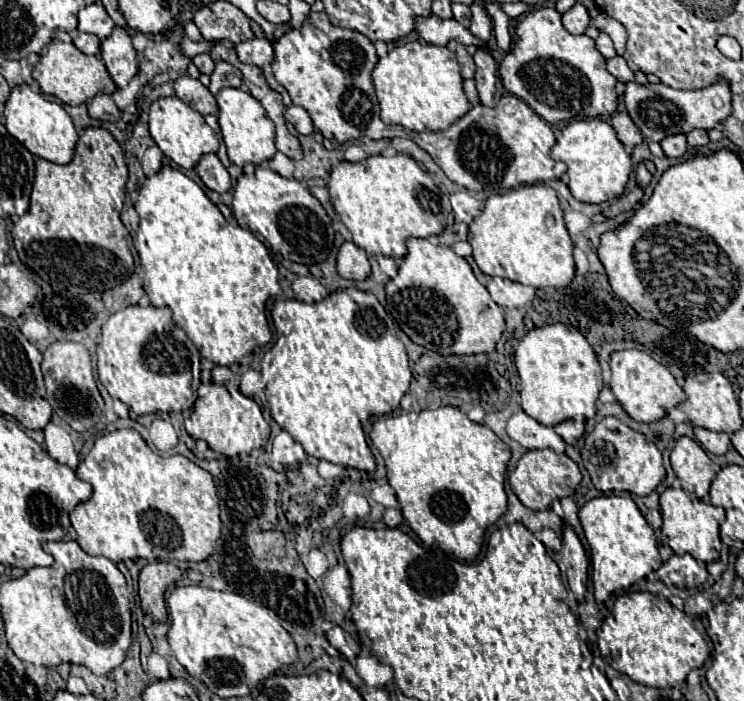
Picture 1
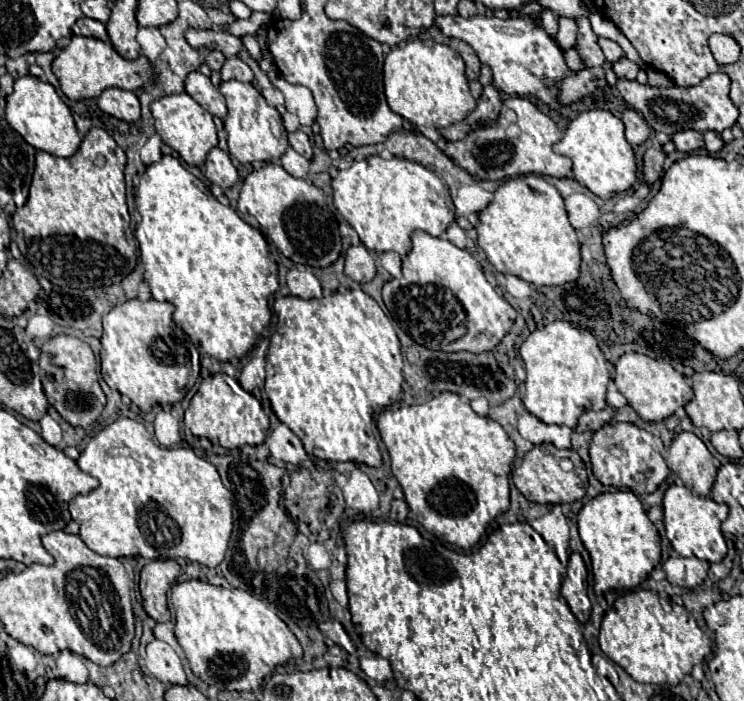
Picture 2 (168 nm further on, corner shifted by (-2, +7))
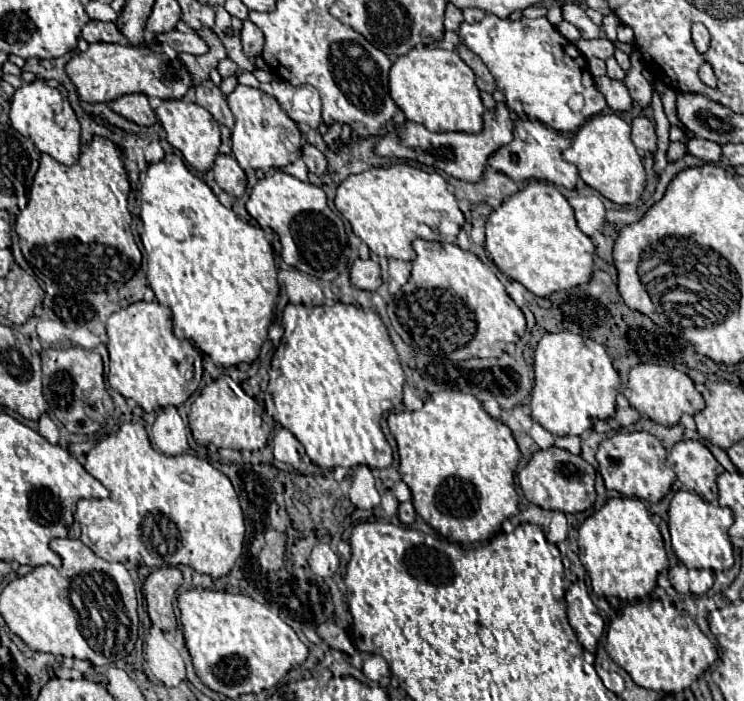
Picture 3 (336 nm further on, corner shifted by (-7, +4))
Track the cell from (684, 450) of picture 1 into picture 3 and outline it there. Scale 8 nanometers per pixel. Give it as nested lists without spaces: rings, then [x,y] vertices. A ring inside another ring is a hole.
[[[681,439],[667,455],[671,469],[685,489],[695,491],[703,501],[717,499],[717,459],[695,439]]]

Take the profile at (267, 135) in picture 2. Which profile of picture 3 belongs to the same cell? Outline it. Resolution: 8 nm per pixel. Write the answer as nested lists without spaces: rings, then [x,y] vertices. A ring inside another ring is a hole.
[[[237,85],[231,95],[227,95],[229,109],[235,115],[235,127],[231,131],[231,147],[233,155],[239,161],[241,169],[261,169],[269,167],[285,167],[301,157],[301,133],[293,119],[281,109],[275,97],[267,95],[261,89],[253,89],[247,85]]]

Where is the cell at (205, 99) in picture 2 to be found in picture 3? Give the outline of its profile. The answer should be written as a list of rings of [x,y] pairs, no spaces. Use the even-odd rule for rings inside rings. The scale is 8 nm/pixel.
[[[211,79],[201,81],[195,87],[195,93],[197,93],[197,103],[201,107],[205,107],[215,117],[217,123],[233,129],[233,113],[227,107],[227,99],[225,99],[225,95],[221,93],[221,89]]]

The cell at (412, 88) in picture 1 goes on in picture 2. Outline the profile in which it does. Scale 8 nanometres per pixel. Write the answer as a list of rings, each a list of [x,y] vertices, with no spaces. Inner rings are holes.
[[[408,40],[390,50],[384,62],[384,92],[386,92],[388,106],[402,118],[410,120],[414,126],[448,128],[456,122],[462,122],[476,108],[476,100],[468,90],[468,78],[464,74],[462,56],[450,46],[432,40]]]

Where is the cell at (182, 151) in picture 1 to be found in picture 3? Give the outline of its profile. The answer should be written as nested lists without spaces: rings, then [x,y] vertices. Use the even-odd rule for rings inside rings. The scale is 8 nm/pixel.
[[[173,99],[161,101],[155,113],[167,133],[167,141],[183,153],[185,161],[197,171],[209,171],[213,167],[215,155],[219,153],[219,145],[221,145],[219,123],[213,119],[213,115],[197,103],[185,103],[185,101],[173,101]]]

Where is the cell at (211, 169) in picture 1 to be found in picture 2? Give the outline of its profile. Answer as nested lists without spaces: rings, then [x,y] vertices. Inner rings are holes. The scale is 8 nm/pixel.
[[[212,148],[208,152],[202,172],[212,184],[218,184],[222,190],[232,188],[238,182],[238,172],[236,172],[230,156],[226,152],[222,152],[220,148]]]

